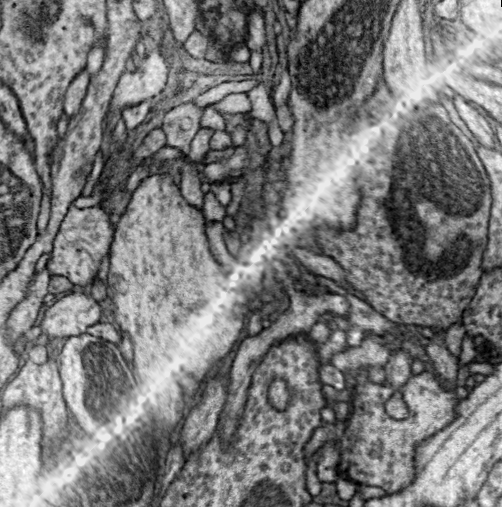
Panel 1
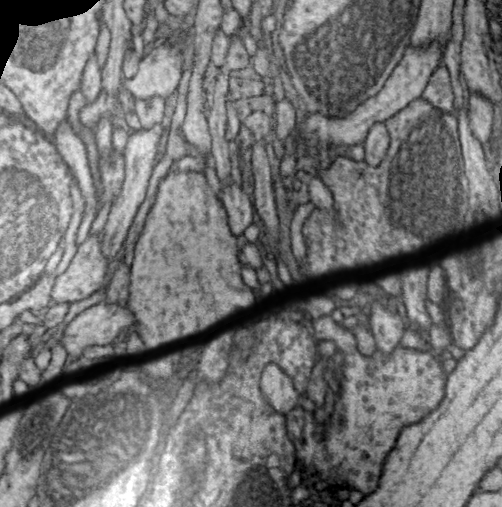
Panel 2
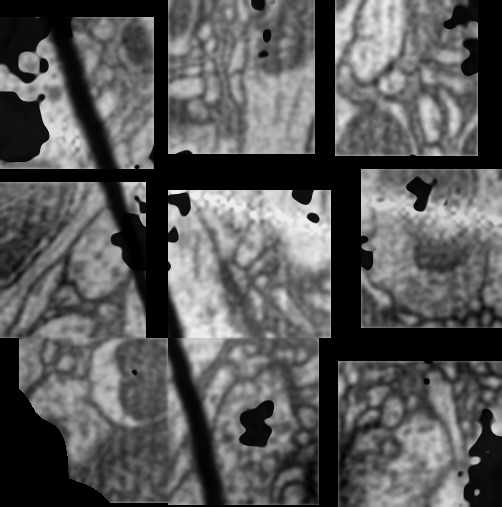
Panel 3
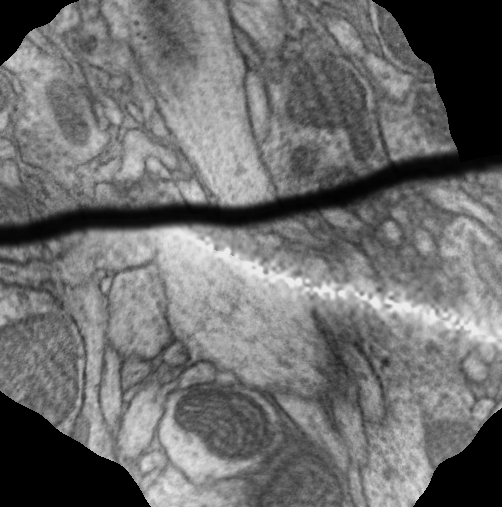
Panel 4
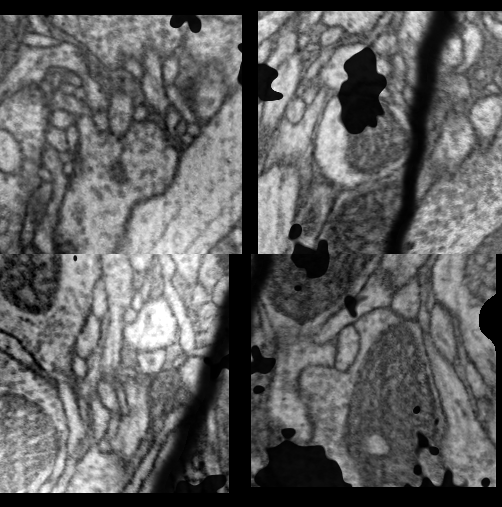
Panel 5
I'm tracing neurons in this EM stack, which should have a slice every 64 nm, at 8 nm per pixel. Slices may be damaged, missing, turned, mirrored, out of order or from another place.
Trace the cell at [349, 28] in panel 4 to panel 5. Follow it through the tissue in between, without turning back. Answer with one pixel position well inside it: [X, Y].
[443, 339]

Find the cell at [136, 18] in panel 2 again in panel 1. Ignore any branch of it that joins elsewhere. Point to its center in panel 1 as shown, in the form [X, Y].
[145, 7]

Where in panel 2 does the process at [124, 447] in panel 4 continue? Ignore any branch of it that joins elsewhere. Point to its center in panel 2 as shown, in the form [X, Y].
[100, 326]

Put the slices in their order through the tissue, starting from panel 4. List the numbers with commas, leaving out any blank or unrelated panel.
4, 3, 1, 5, 2

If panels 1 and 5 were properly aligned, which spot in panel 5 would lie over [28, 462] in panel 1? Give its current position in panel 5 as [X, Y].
[281, 233]

